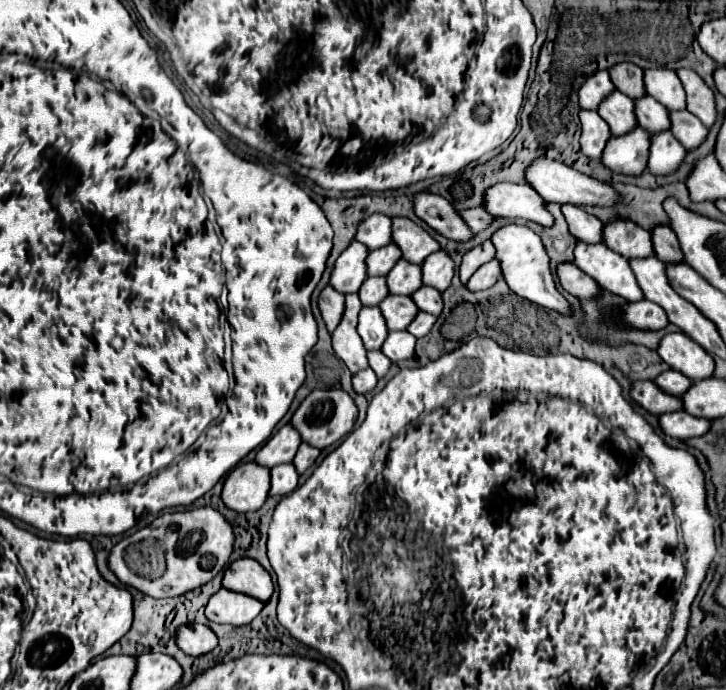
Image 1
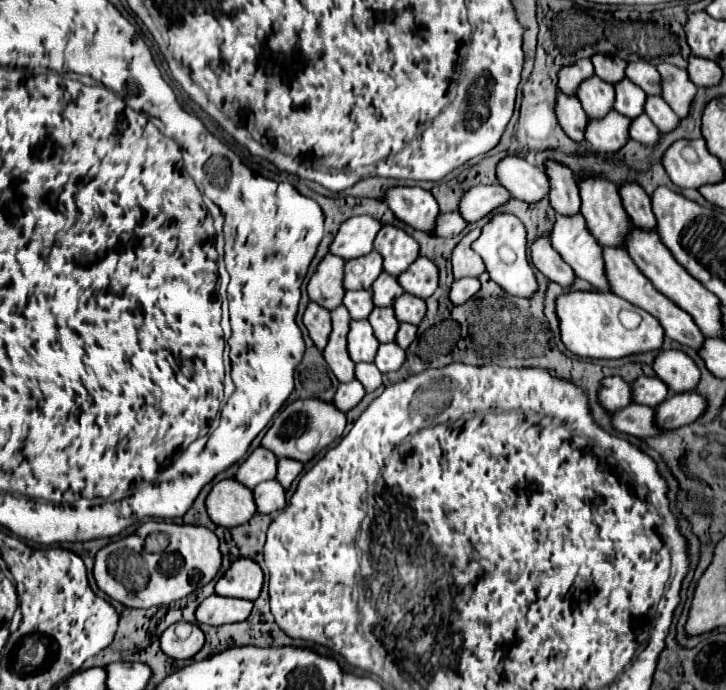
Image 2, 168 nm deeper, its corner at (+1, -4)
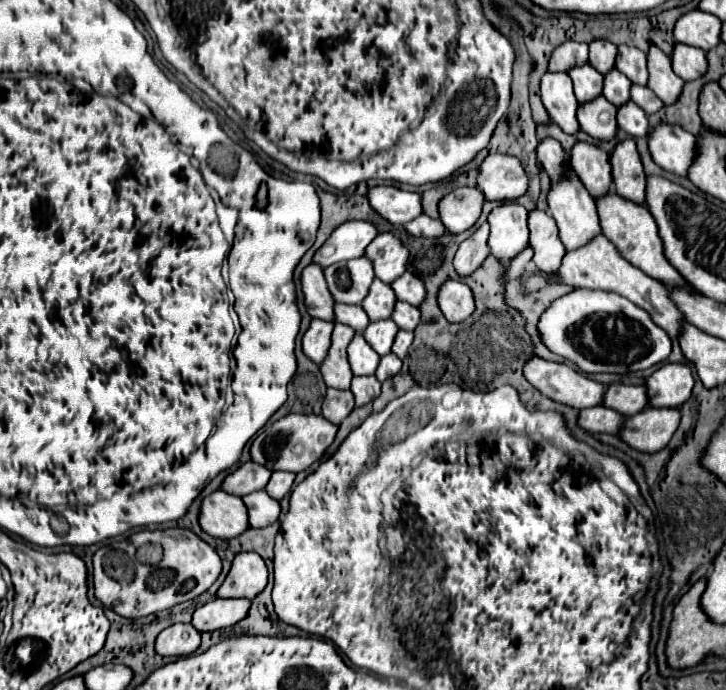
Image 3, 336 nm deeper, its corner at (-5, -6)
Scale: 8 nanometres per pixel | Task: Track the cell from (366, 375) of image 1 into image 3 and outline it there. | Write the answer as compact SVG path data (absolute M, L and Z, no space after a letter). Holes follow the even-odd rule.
M327 389L327 395L323 401L323 411L321 411L321 415L325 415L325 419L339 425L353 409L355 409L355 397L351 395L349 389L347 391Z

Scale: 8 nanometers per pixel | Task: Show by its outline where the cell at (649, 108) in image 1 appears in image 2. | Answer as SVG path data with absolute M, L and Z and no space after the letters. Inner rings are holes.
M623 79L623 81L615 83L613 109L617 109L621 115L633 119L643 113L643 105L645 105L645 93L637 85L633 85L633 81Z

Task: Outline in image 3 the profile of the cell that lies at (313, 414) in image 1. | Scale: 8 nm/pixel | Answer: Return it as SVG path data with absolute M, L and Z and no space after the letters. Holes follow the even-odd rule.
M289 413L281 417L279 421L263 427L251 445L251 459L255 463L265 465L271 471L305 471L311 467L315 461L321 459L325 449L335 441L337 435L337 425L327 421L323 415L313 415L313 413Z

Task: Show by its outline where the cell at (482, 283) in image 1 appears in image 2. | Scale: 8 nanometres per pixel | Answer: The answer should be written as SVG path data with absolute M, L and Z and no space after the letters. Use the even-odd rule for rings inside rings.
M459 279L459 281L453 281L451 285L451 291L449 291L449 301L453 305L463 305L467 303L475 293L479 291L479 279Z

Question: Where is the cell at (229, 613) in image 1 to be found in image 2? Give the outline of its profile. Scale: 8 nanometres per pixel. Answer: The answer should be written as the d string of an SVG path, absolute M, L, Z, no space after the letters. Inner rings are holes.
M211 595L197 607L195 619L197 623L207 623L207 625L227 625L227 623L245 621L251 609L253 609L251 601Z

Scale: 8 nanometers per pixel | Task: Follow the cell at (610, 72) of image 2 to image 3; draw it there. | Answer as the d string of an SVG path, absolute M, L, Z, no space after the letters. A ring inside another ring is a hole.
M593 41L589 45L589 65L603 75L615 69L615 55L617 55L617 47L609 41Z

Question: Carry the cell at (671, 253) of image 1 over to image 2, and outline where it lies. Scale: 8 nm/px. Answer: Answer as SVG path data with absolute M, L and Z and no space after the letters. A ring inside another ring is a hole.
M621 183L619 195L631 223L641 229L655 229L655 217L651 211L651 197L639 183Z

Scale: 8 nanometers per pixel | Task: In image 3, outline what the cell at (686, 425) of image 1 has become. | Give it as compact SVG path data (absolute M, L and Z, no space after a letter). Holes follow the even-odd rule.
M597 405L591 409L583 409L579 413L579 425L591 433L609 433L617 435L623 429L625 415L619 415L619 411L611 411L609 407Z

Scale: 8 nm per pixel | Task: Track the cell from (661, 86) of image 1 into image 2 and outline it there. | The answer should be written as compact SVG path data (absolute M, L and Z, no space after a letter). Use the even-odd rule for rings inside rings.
M629 61L625 69L627 79L631 79L635 85L639 85L647 95L659 95L661 93L661 77L657 69L647 61Z

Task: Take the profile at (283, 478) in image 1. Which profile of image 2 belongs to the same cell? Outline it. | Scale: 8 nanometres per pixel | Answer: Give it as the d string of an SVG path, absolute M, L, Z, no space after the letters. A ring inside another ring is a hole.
M265 481L253 489L253 499L257 505L257 513L269 515L281 511L285 507L285 489L277 485L277 481Z

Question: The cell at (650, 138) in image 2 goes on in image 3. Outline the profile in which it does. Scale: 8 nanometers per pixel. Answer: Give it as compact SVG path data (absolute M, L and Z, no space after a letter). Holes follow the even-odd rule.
M627 103L627 105L619 107L617 121L619 121L619 127L627 133L633 133L633 137L647 137L649 135L647 115L635 103Z

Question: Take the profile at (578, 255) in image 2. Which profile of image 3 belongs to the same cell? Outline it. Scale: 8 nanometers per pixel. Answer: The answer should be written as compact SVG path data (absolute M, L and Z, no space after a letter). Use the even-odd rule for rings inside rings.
M569 169L567 177L563 181L553 183L551 193L547 197L547 203L549 203L551 217L557 221L559 237L561 237L561 243L565 245L565 251L575 251L575 247L583 247L595 235L601 235L601 225L599 225L599 215L597 215L595 201L587 193L587 189L583 187L583 183L579 181L579 177L575 175L573 169Z

